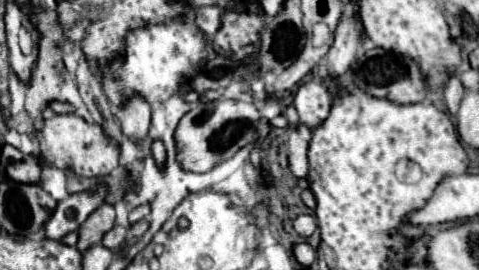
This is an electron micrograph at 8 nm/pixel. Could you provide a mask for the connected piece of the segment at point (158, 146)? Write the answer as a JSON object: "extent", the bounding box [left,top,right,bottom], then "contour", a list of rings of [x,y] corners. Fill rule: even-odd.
{"extent":[150,137,166,167],"contour":[[[158,137],[150,139],[150,155],[158,163],[158,167],[166,165],[166,147],[164,147],[164,143]]]}

